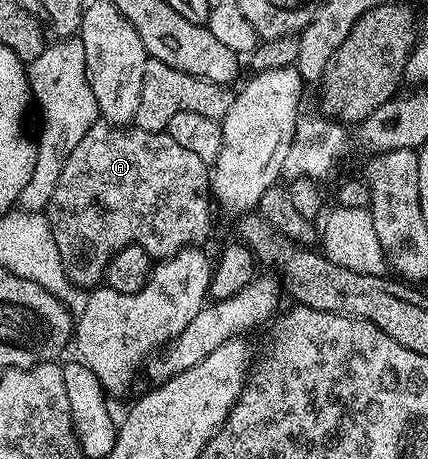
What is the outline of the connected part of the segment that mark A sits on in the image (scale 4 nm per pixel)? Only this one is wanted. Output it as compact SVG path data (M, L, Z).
M96 120L81 136L81 144L69 152L69 160L65 160L65 168L61 168L61 176L57 180L57 188L53 188L53 196L49 200L45 211L47 223L51 226L53 240L57 240L59 255L66 263L68 279L80 288L95 288L103 282L103 272L107 269L109 260L118 250L126 246L140 246L155 260L166 260L171 258L178 250L198 247L211 234L211 206L213 207L213 191L211 188L211 176L208 163L202 162L194 152L189 152L173 140L165 132L158 130L140 130L138 128L124 128L112 126L102 120Z

